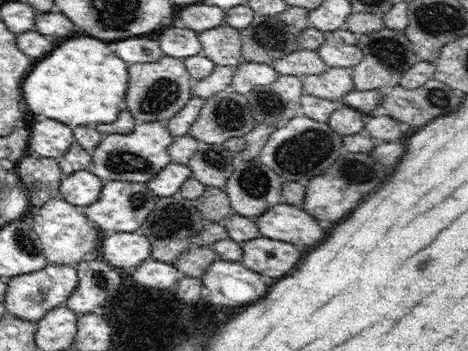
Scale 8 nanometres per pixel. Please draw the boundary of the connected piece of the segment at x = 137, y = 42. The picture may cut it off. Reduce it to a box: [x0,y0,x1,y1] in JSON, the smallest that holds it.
[113,36,163,63]

